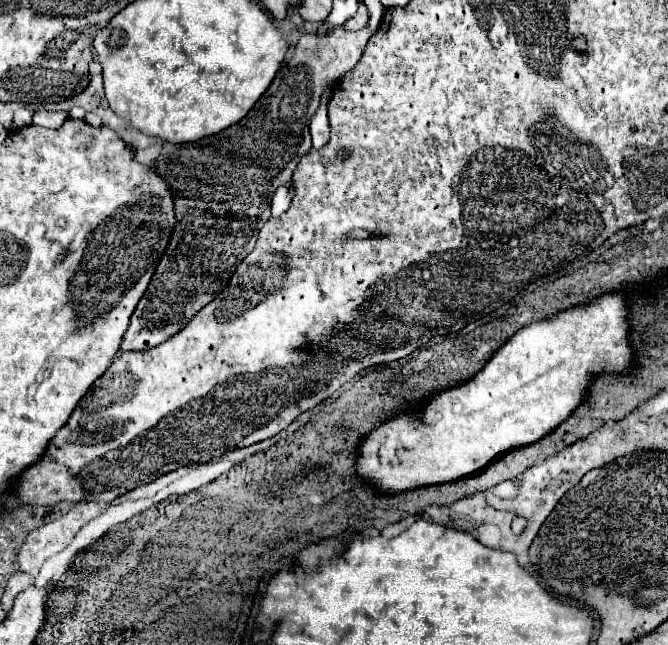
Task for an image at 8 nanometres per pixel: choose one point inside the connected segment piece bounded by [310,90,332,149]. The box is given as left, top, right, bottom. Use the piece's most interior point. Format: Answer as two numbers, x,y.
319,128

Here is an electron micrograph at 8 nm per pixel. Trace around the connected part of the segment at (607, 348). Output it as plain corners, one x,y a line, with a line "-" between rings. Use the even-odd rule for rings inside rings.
606,294
588,306
570,308
548,320
524,326
496,350
486,368
472,380
430,398
420,414
404,412
372,430
360,448
362,458
358,460
356,472
376,484
382,492
402,492
418,486
442,484
478,472
510,448
532,444
554,430
586,398
590,380
596,374
606,370
622,372
628,368
628,360
632,360
632,348
628,344
624,294

